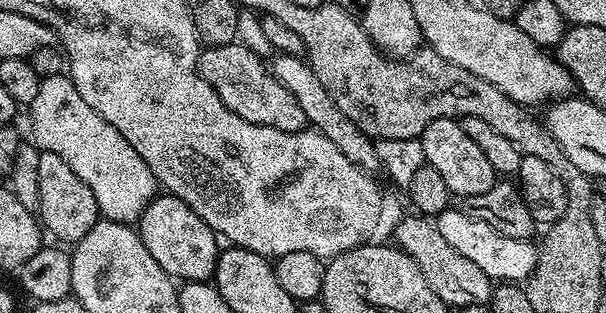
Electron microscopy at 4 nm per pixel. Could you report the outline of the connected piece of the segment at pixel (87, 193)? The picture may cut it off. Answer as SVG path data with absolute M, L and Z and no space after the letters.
M48 150L40 153L37 160L37 181L41 183L41 204L37 217L42 229L50 237L52 234L53 237L60 238L55 239L60 243L74 244L81 240L81 236L85 236L85 232L89 232L89 228L93 228L93 224L101 220L93 188L89 188L89 184L85 184L85 180L81 180L81 176L77 176L77 172L73 172L73 168L69 168L69 164L61 160L61 156Z

